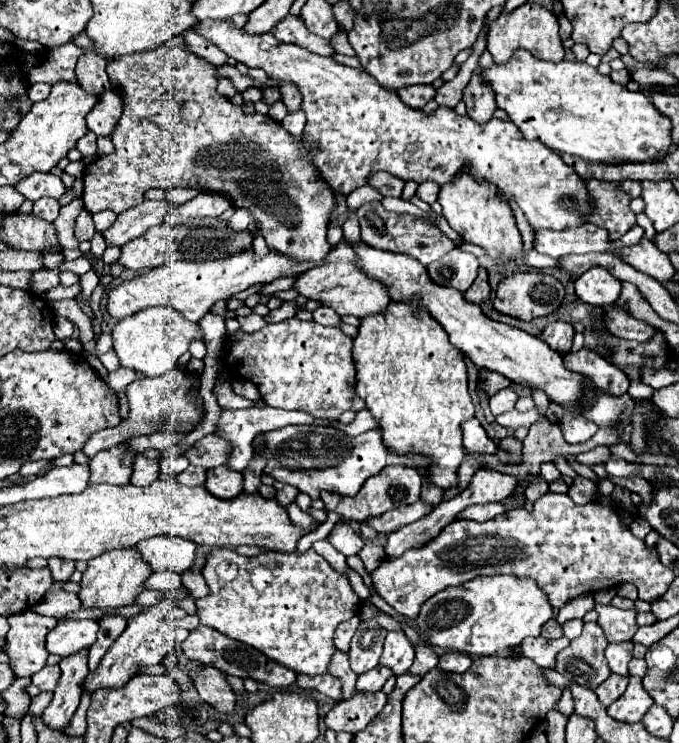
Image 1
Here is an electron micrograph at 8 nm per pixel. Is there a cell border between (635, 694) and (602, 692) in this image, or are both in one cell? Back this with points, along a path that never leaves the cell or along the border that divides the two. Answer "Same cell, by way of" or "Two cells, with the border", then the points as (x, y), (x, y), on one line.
Two cells, with the border (607, 709), (609, 706), (612, 706), (612, 703), (617, 701), (617, 698), (620, 698), (625, 693), (628, 686), (628, 677)

